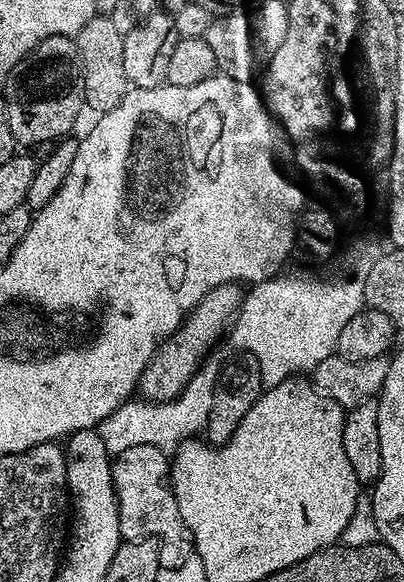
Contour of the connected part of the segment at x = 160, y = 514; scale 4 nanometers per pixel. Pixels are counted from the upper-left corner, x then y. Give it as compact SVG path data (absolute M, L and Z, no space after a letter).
M129 446L129 450L125 450L120 456L114 457L111 465L111 478L112 484L115 487L115 501L119 504L119 535L124 541L129 540L150 540L154 538L156 541L161 542L162 547L165 549L165 556L168 561L175 562L178 560L188 560L193 554L193 545L191 543L191 532L185 526L185 522L181 518L181 510L177 510L177 502L175 496L171 492L171 486L169 483L169 456L166 451L157 446Z

